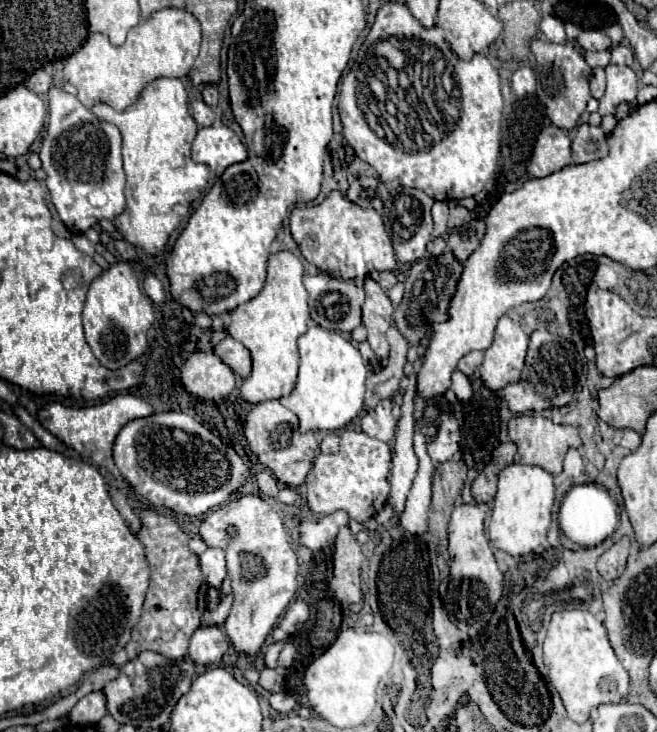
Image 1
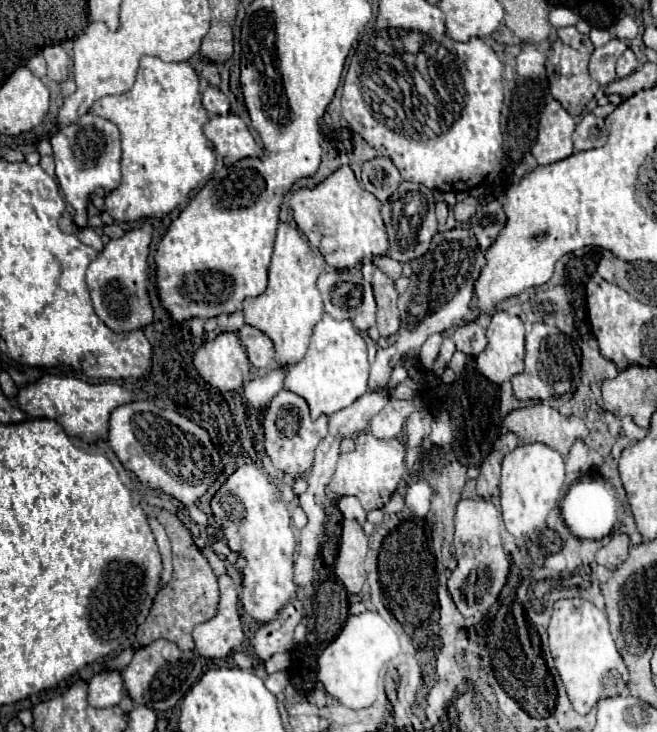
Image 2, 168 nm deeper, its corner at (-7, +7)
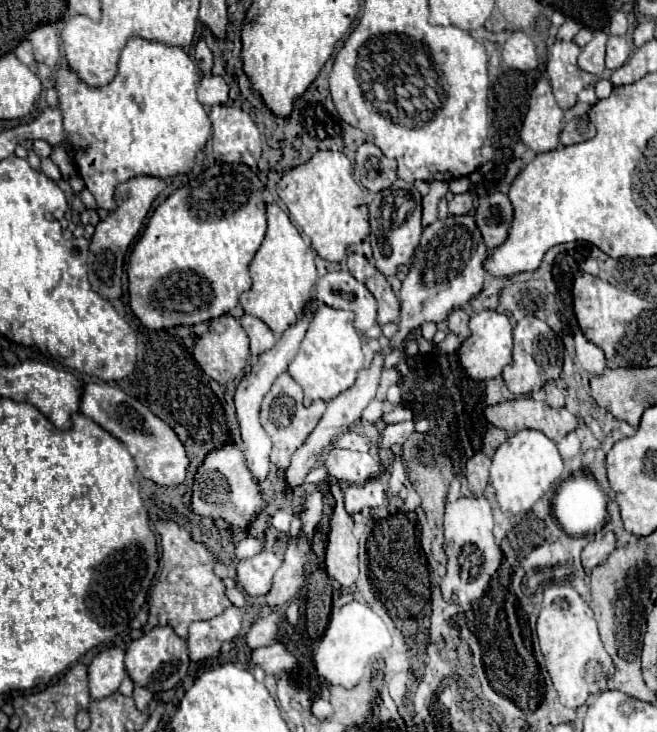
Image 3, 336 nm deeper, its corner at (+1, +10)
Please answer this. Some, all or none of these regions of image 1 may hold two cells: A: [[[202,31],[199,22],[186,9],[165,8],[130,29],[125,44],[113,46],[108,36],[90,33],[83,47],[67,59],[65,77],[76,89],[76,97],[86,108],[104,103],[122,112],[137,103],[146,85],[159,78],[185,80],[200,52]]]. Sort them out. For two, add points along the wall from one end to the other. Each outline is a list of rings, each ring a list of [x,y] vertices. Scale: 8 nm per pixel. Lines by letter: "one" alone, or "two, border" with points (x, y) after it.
A: one

